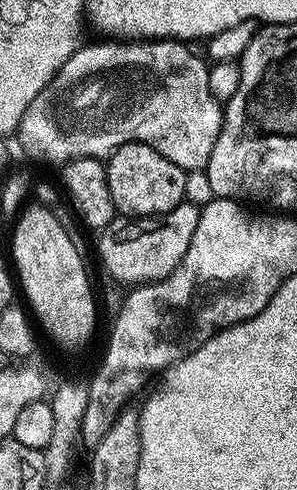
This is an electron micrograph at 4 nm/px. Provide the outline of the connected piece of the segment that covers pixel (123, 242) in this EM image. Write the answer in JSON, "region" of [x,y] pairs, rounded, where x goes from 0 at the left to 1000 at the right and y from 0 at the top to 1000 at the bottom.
{"region":[[[623,414],[586,422],[576,431],[535,443],[421,443],[391,441],[374,455],[333,478],[337,484],[337,533],[350,549],[391,573],[421,573],[421,584],[455,586],[495,582],[502,573],[539,573],[549,565],[569,565],[613,537],[640,496],[653,488],[653,463],[667,463],[677,420]]]}

